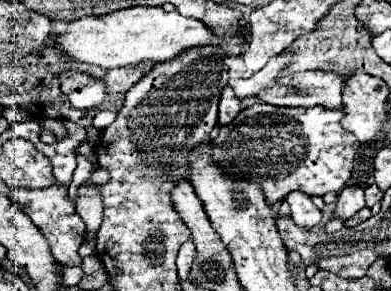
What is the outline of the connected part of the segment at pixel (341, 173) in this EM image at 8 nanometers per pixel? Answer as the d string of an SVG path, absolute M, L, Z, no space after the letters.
M255 103L245 107L231 125L217 129L213 135L213 159L231 177L259 183L269 205L283 201L291 191L303 191L311 197L323 197L329 191L337 193L347 185L359 149L359 139L341 127L341 119L341 109L273 107Z

